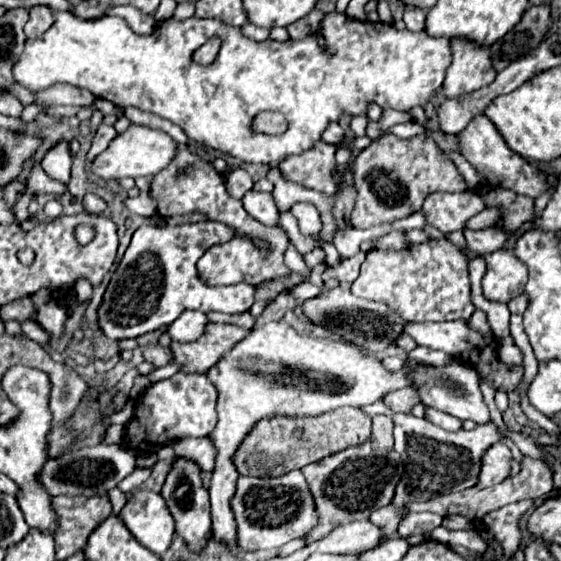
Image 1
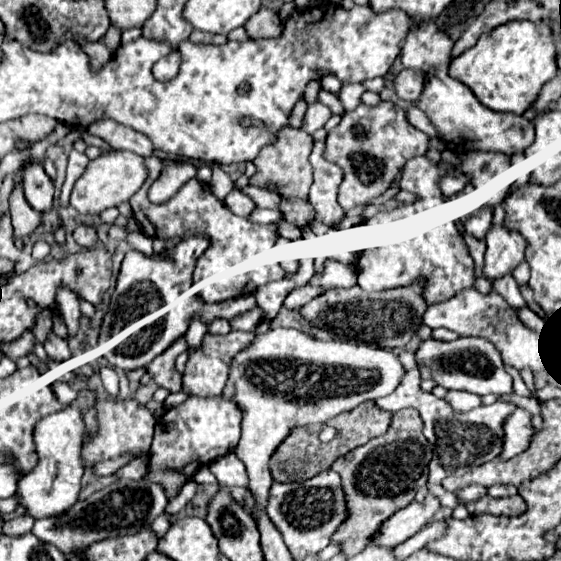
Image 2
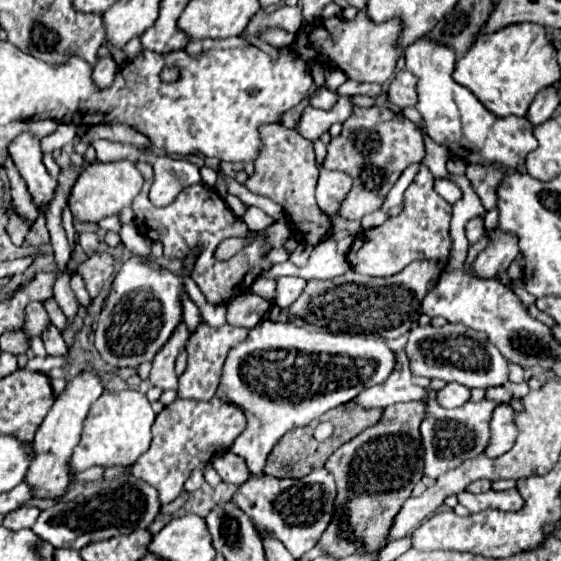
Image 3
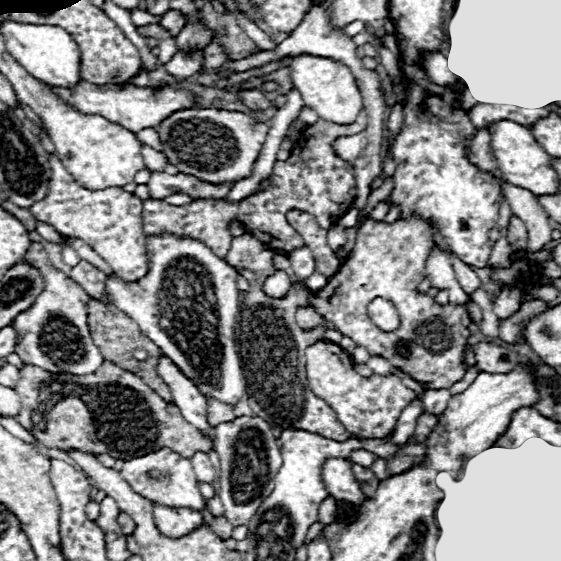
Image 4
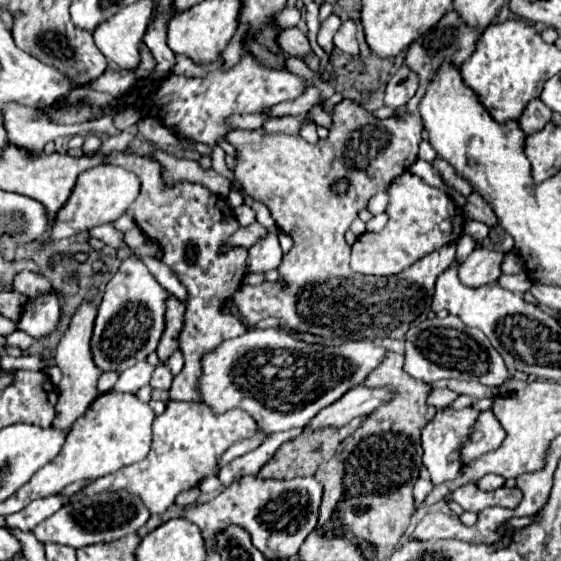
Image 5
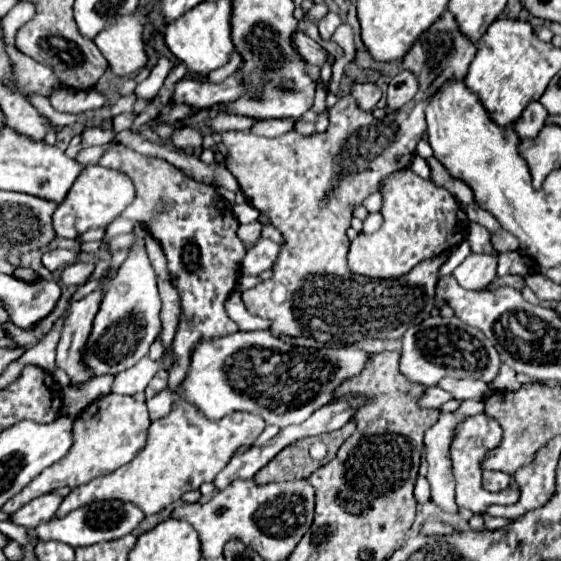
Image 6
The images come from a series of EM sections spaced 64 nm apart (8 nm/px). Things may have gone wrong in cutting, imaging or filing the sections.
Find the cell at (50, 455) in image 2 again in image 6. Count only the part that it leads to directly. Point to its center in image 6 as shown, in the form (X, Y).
(77, 330)

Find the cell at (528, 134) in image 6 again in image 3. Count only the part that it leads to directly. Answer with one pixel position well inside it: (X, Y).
(541, 109)

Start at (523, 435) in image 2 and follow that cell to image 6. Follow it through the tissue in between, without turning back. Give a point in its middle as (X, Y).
(480, 435)

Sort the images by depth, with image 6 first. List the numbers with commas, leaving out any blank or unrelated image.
6, 5, 4, 3, 2, 1

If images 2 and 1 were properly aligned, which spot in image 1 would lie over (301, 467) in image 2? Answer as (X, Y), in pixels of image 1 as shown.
(266, 463)

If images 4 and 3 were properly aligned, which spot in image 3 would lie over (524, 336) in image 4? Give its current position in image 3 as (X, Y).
(387, 55)

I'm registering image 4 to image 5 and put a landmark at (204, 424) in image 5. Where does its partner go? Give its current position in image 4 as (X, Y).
(124, 236)

